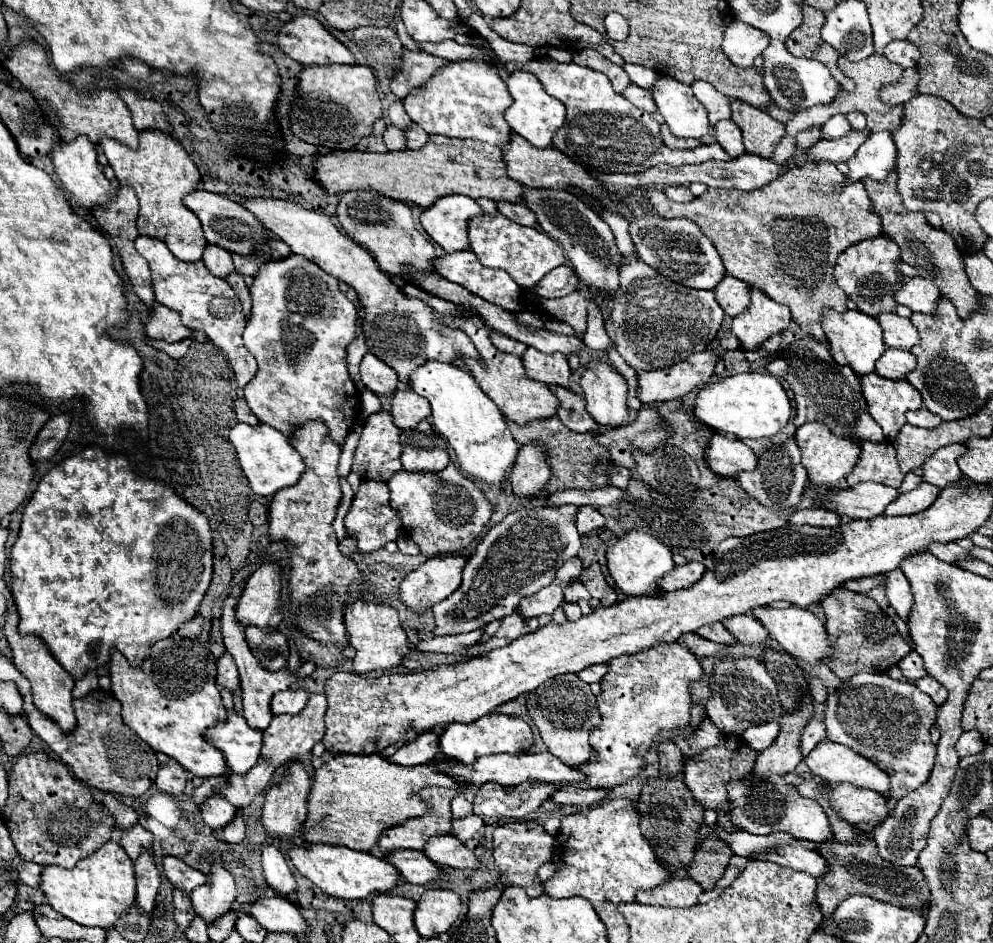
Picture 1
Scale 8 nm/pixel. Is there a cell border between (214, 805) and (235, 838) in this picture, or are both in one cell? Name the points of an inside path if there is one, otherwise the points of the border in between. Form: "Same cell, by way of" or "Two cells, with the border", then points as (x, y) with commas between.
Two cells, with the border (214, 831), (220, 830), (221, 828), (227, 826), (227, 824), (230, 824), (231, 820), (235, 819), (238, 809)

